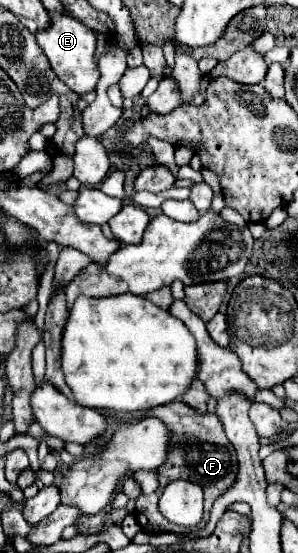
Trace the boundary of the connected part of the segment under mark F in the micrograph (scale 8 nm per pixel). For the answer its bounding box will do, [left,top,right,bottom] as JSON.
[138,402,238,528]

